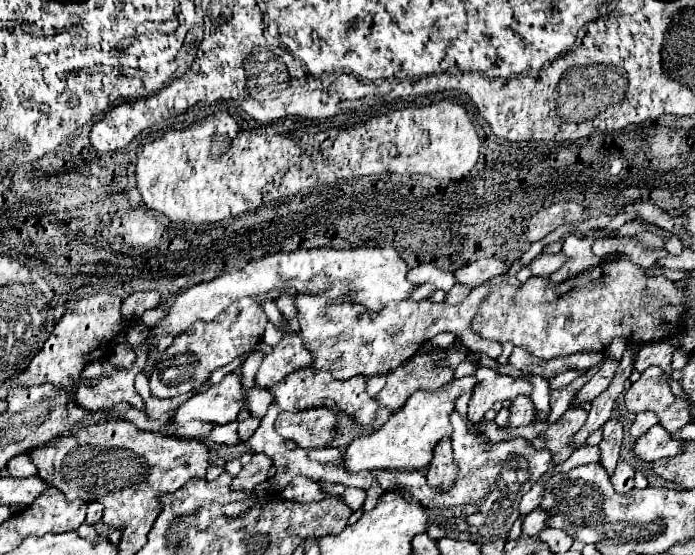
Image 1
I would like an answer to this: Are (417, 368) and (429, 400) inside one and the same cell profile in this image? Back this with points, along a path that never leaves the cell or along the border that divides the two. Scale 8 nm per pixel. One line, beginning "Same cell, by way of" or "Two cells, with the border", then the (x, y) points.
Two cells, with the border (389, 413), (401, 409), (415, 391), (436, 391), (456, 379)

